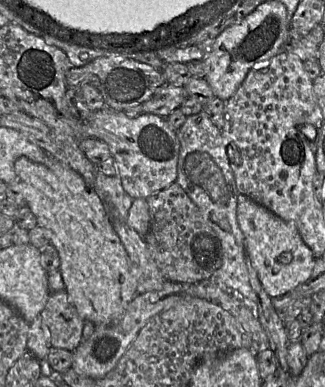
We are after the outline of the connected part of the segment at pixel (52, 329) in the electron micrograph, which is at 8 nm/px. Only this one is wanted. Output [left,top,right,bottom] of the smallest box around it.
[39,290,85,352]

